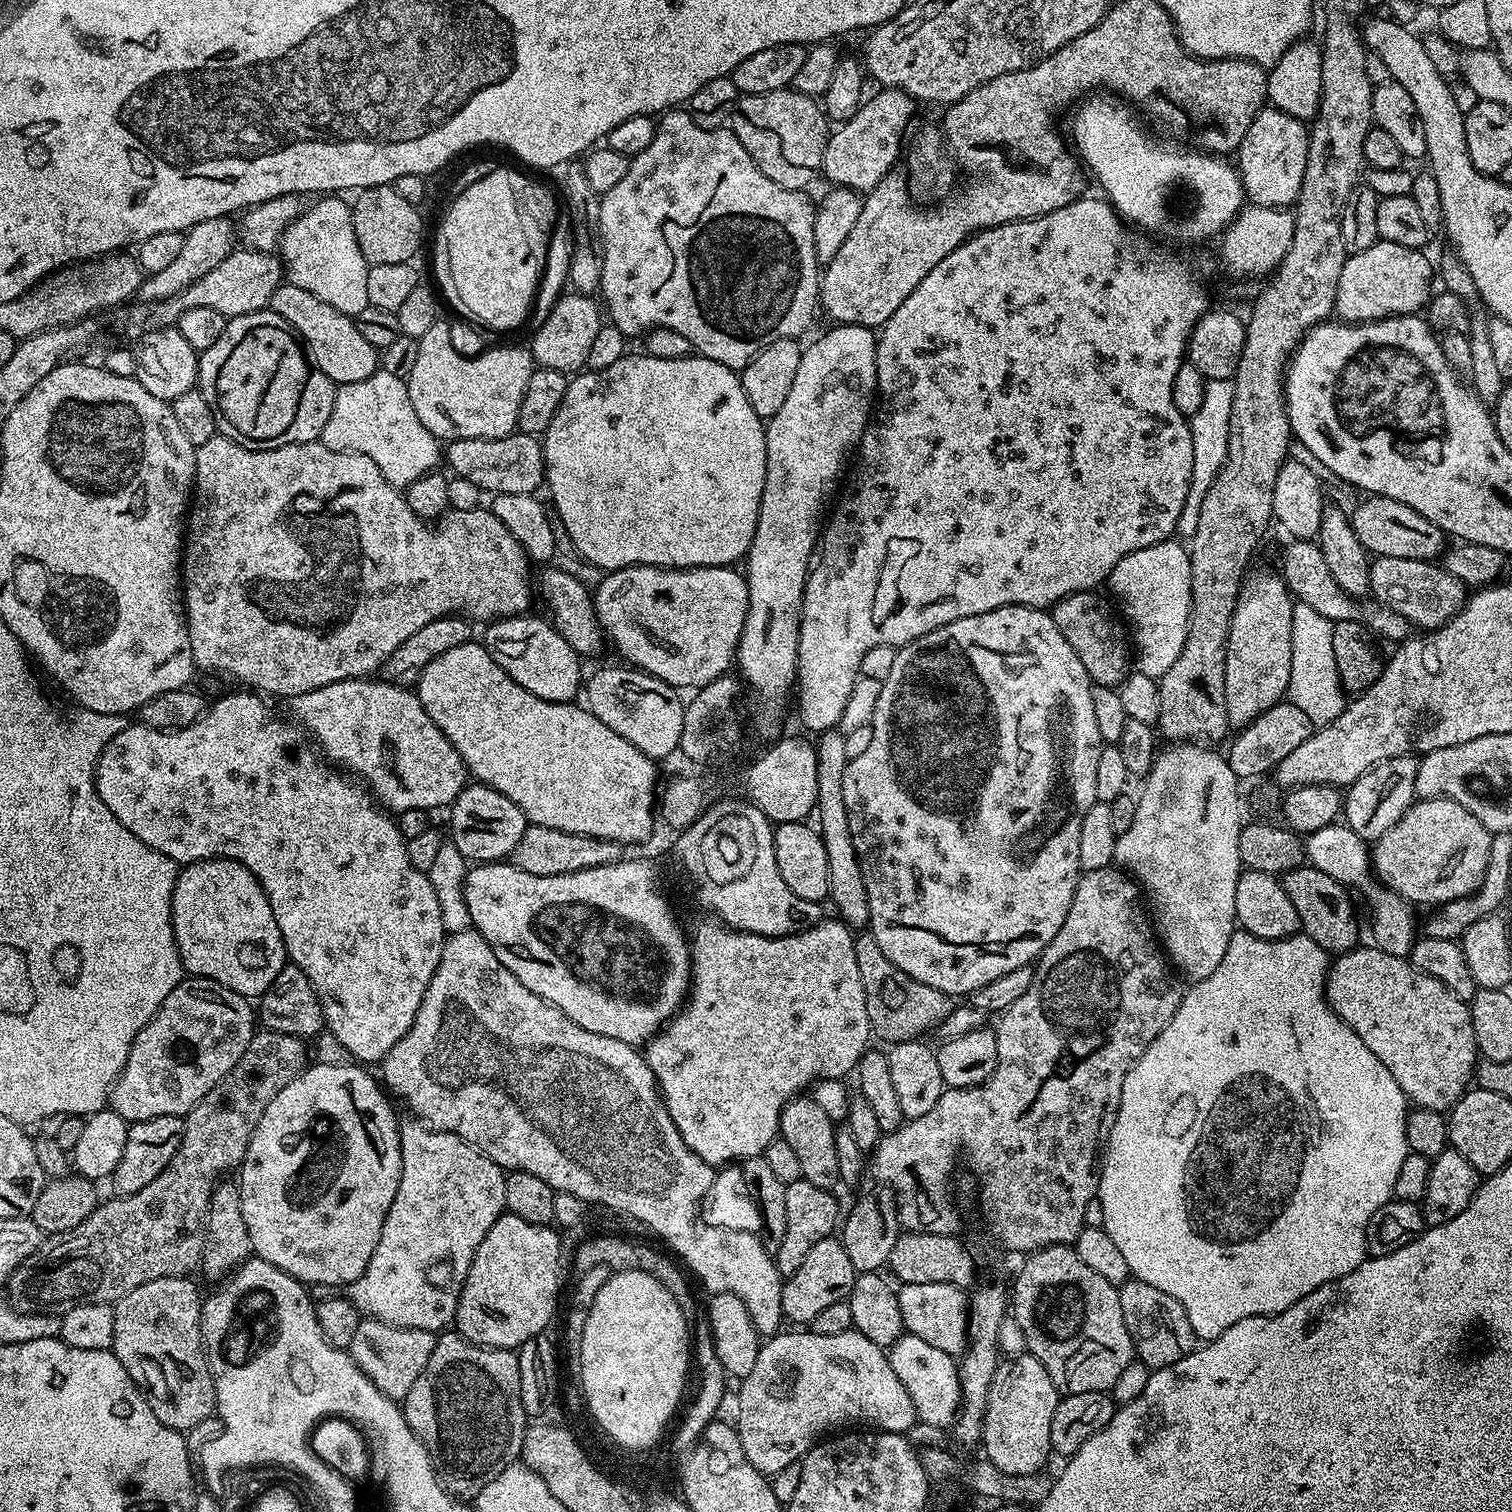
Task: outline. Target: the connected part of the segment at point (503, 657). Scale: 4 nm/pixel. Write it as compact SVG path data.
M532 615L505 616L503 620L491 621L487 625L488 633L482 637L483 643L494 662L498 662L518 686L530 690L530 694L538 694L538 698L559 704L575 701L576 695L582 692L582 657L547 619L539 620Z

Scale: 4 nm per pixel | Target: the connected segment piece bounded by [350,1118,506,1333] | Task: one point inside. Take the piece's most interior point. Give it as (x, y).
(450, 1193)

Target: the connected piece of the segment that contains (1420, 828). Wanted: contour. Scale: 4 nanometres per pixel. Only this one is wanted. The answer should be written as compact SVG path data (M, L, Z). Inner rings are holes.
M1443 798L1417 799L1412 807L1406 810L1406 814L1402 814L1402 818L1394 822L1394 826L1390 826L1390 830L1386 830L1386 834L1375 841L1371 849L1371 867L1388 888L1413 905L1445 904L1468 896L1471 892L1476 892L1478 886L1482 886L1482 878L1490 862L1492 838L1493 833L1489 832L1486 826L1482 826L1482 822L1478 822L1478 818L1474 818L1474 814L1466 810L1466 806Z

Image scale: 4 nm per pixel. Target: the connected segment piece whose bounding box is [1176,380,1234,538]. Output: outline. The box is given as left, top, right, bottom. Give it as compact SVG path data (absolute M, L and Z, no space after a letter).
M1210 380L1206 383L1206 394L1202 394L1202 406L1198 414L1190 417L1192 441L1194 442L1194 470L1190 482L1190 494L1182 514L1178 518L1176 532L1181 537L1190 538L1198 530L1198 514L1202 514L1202 498L1214 482L1214 478L1224 466L1226 446L1230 438L1230 410L1234 410L1234 386L1232 380Z

